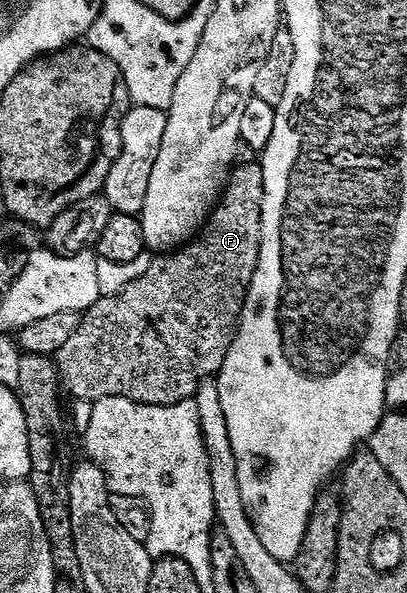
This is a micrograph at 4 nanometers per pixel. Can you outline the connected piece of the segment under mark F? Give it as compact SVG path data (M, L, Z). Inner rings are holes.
M262 162L239 163L232 170L207 226L194 241L178 251L152 258L145 277L137 277L121 293L102 296L85 312L77 333L65 341L57 356L62 386L68 396L72 395L72 400L125 397L150 407L172 407L192 402L199 386L218 376L235 340L247 290L257 273L264 201Z

